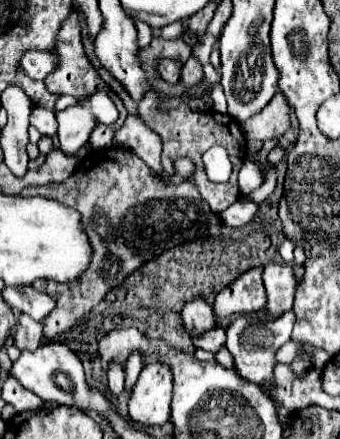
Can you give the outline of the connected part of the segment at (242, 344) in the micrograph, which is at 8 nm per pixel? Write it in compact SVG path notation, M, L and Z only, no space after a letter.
M285 312L285 316L279 316L275 320L269 318L269 324L259 324L259 318L251 316L237 316L227 328L225 328L225 348L231 352L235 360L235 370L247 380L257 386L275 386L273 378L273 368L277 364L275 352L279 346L283 346L293 330L295 324L295 314Z

